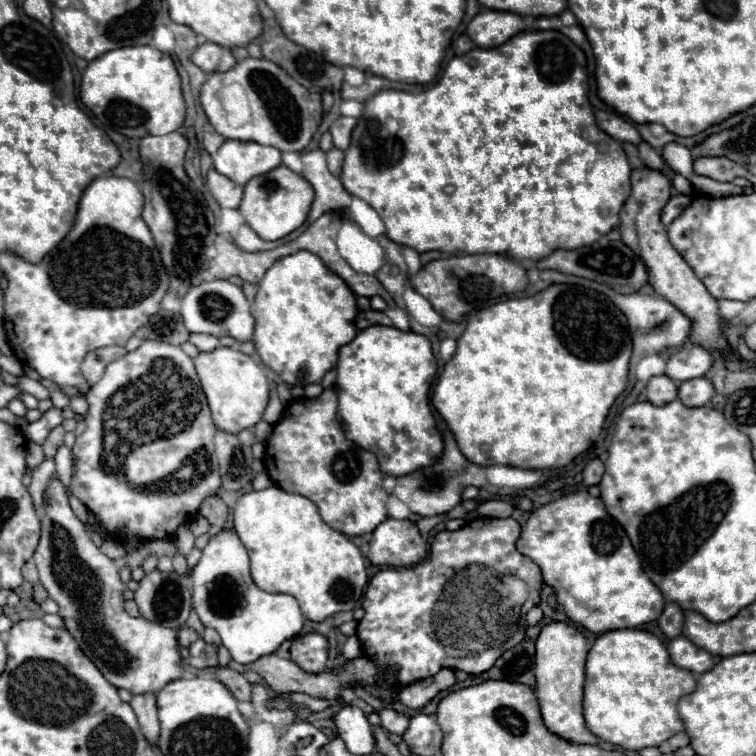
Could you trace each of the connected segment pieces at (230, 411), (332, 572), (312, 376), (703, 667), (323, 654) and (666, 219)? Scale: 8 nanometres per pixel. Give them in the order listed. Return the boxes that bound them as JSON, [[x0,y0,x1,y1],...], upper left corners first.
[[194,348,270,434],[234,486,368,622],[252,250,358,388],[668,636,714,674],[290,634,328,674],[662,194,692,226]]

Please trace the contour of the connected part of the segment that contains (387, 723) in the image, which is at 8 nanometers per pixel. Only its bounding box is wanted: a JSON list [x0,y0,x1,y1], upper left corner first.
[378,708,408,736]

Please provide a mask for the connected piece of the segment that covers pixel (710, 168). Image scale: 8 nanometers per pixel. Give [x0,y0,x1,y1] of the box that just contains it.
[694,158,748,182]

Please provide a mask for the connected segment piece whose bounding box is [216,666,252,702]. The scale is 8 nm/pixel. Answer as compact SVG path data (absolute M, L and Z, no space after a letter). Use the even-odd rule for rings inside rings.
M218 666L216 668L216 676L234 694L236 700L242 700L242 702L250 702L252 700L252 684L240 672L234 672L230 668Z

